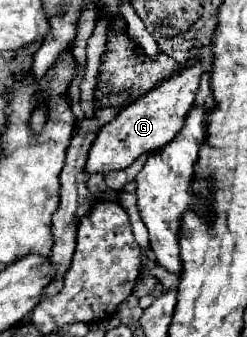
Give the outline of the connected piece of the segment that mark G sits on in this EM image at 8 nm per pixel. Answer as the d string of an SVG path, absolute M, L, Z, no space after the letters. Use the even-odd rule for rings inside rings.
M199 63L189 65L183 71L179 71L175 77L171 77L171 79L163 81L159 87L151 89L147 95L139 97L129 107L121 109L119 115L111 123L107 123L101 129L101 133L97 135L97 139L89 151L85 171L89 175L93 175L93 173L107 175L109 171L121 171L121 169L129 167L141 155L153 153L153 151L165 147L165 143L169 143L181 131L181 127L185 123L185 115L193 107L201 75L203 75L203 69Z

